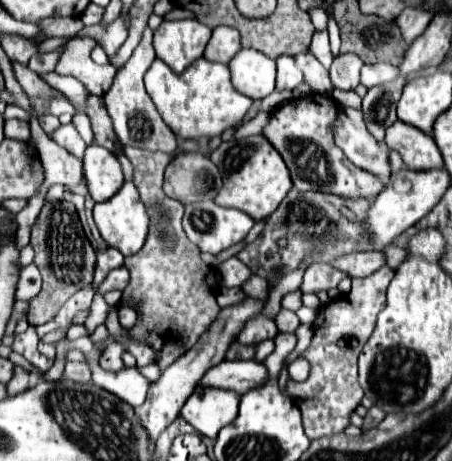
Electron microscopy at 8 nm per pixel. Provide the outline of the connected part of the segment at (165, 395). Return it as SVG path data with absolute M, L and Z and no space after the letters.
M245 297L241 303L237 303L237 305L233 305L233 307L225 307L225 309L219 313L219 317L215 319L215 323L211 325L211 329L199 339L199 343L197 343L191 351L187 351L183 357L179 357L173 365L169 365L155 383L151 383L149 395L147 395L145 403L143 403L141 407L137 407L135 413L137 413L139 421L141 421L141 425L149 431L149 435L151 435L153 441L159 437L159 433L161 433L167 425L171 425L171 423L179 417L181 407L185 405L187 397L193 393L195 385L201 381L203 373L205 373L209 367L215 367L217 363L221 363L221 361L225 359L225 351L227 351L231 339L237 337L237 333L239 333L239 331L243 329L243 325L245 325L245 321L251 319L255 313L259 313L259 311L263 309L263 305L265 305L263 301L257 301L257 299L253 299L253 297Z

